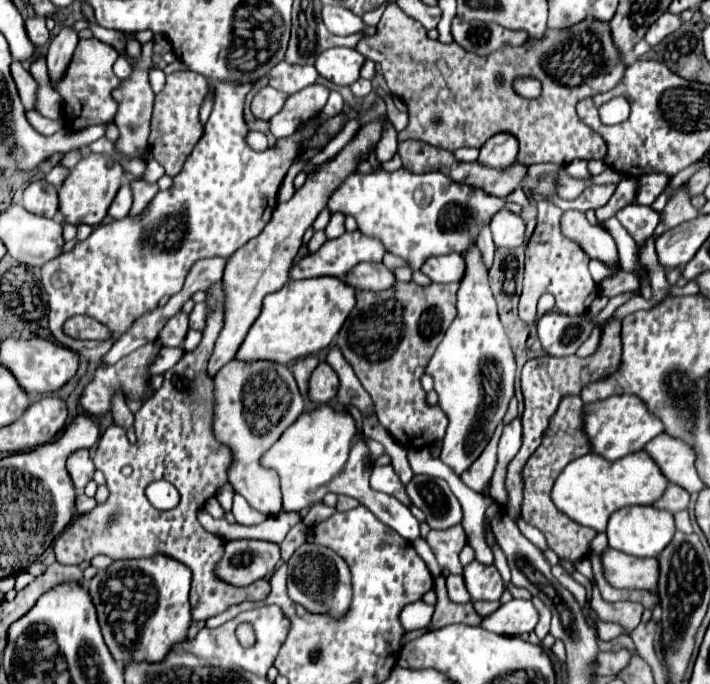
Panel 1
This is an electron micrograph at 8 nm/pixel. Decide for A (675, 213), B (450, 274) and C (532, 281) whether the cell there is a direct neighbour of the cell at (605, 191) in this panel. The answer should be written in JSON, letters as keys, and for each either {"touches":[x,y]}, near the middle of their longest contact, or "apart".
{"A":"apart","B":"apart","C":{"touches":[556,204]}}

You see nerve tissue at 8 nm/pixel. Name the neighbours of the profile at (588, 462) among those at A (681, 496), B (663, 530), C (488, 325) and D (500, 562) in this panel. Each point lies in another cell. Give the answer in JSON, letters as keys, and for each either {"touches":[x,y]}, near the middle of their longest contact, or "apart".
{"A":{"touches":[661,495]},"B":{"touches":[620,508]},"C":"apart","D":"apart"}

